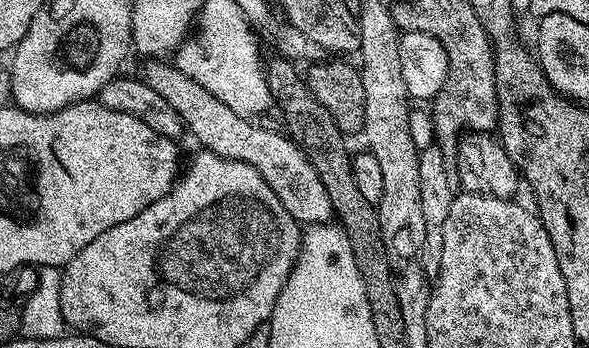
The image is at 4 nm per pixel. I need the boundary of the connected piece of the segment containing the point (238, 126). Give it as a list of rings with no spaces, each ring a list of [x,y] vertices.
[[[152,63],[146,74],[148,86],[174,111],[178,111],[181,122],[201,141],[203,148],[209,153],[234,159],[238,163],[246,163],[270,183],[274,195],[282,199],[282,207],[290,211],[290,215],[301,226],[322,225],[333,220],[332,200],[326,195],[326,187],[322,187],[322,179],[318,179],[318,171],[308,161],[308,156],[300,150],[299,145],[283,132],[275,133],[264,125],[255,125],[247,121],[240,113],[235,113],[233,106],[223,101],[209,86],[194,83],[183,68],[175,69],[168,63]]]

